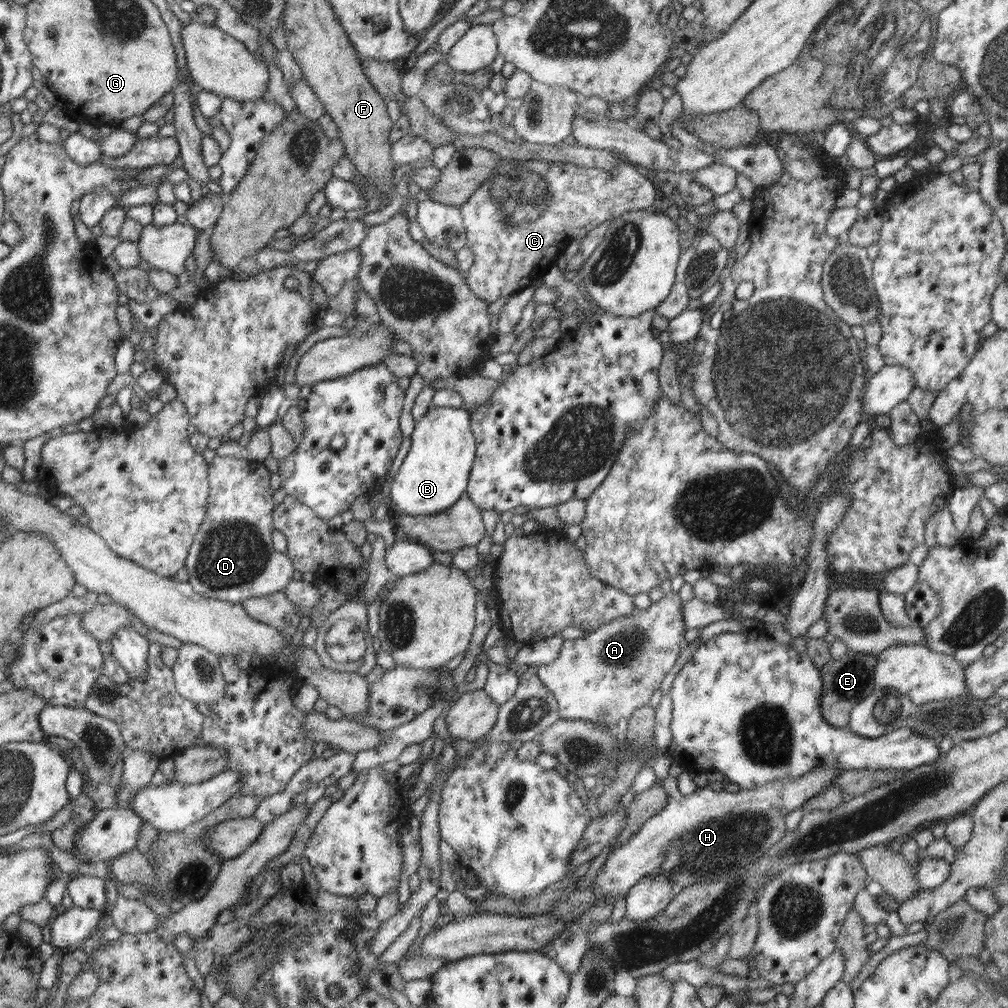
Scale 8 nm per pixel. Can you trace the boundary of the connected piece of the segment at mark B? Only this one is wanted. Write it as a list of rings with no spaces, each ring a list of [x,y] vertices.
[[[432,406],[417,421],[410,450],[390,486],[393,511],[430,516],[450,508],[465,493],[476,450],[469,413],[464,407]]]

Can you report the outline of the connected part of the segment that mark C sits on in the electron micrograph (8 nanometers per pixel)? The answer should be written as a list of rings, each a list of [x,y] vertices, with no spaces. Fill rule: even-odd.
[[[493,153],[493,157],[499,164],[497,168],[499,172],[494,176],[487,178],[479,188],[474,191],[474,195],[470,196],[468,201],[458,208],[466,231],[465,246],[474,253],[474,262],[467,270],[465,279],[467,280],[467,285],[470,287],[470,290],[478,296],[478,298],[481,298],[486,302],[491,303],[498,300],[498,298],[506,298],[512,293],[517,292],[524,287],[528,287],[538,279],[542,279],[546,271],[552,265],[556,265],[558,258],[563,256],[564,250],[572,238],[583,239],[590,230],[596,228],[596,226],[602,224],[602,222],[616,219],[626,212],[649,210],[660,205],[660,198],[657,195],[656,189],[654,189],[654,185],[652,185],[648,178],[636,171],[636,165],[624,160],[621,156],[619,156],[619,162],[617,162],[615,170],[598,170],[594,167],[586,168],[573,165],[572,163],[556,163],[551,160],[538,160],[537,158],[534,160],[505,160],[502,156],[495,153]]]

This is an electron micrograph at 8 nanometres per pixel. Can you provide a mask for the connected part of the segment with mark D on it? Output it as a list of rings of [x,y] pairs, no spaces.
[[[216,455],[209,465],[209,497],[206,516],[193,536],[185,567],[188,583],[192,589],[206,598],[225,600],[241,604],[253,597],[264,597],[284,591],[293,580],[294,566],[286,554],[274,549],[272,541],[274,499],[270,492],[269,480],[272,472],[262,461],[249,461],[233,456]]]

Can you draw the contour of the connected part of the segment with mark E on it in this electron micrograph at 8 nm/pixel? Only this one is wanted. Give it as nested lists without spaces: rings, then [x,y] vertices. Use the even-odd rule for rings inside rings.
[[[848,651],[840,660],[830,659],[819,668],[823,682],[821,693],[821,715],[828,724],[846,728],[853,706],[870,696],[875,690],[874,673],[876,655]]]

